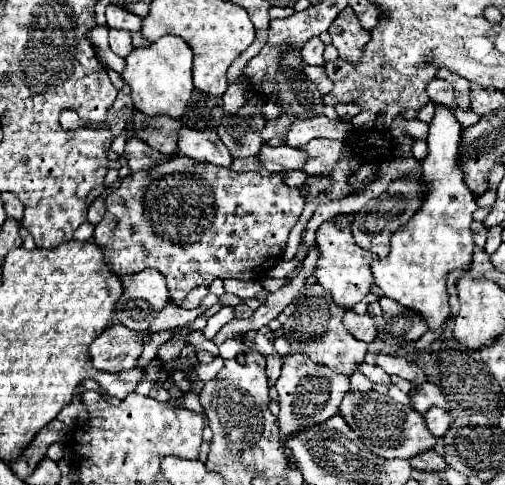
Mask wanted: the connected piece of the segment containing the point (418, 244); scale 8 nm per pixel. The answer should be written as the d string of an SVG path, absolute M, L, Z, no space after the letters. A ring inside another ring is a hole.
M440 104L428 124L428 156L422 160L428 194L422 208L404 228L400 228L400 232L392 236L392 250L388 258L372 262L372 274L382 294L420 314L432 332L442 328L450 316L446 276L452 270L468 270L476 248L470 230L472 212L476 210L476 196L464 188L456 164L460 132L462 126L456 120L454 110Z

